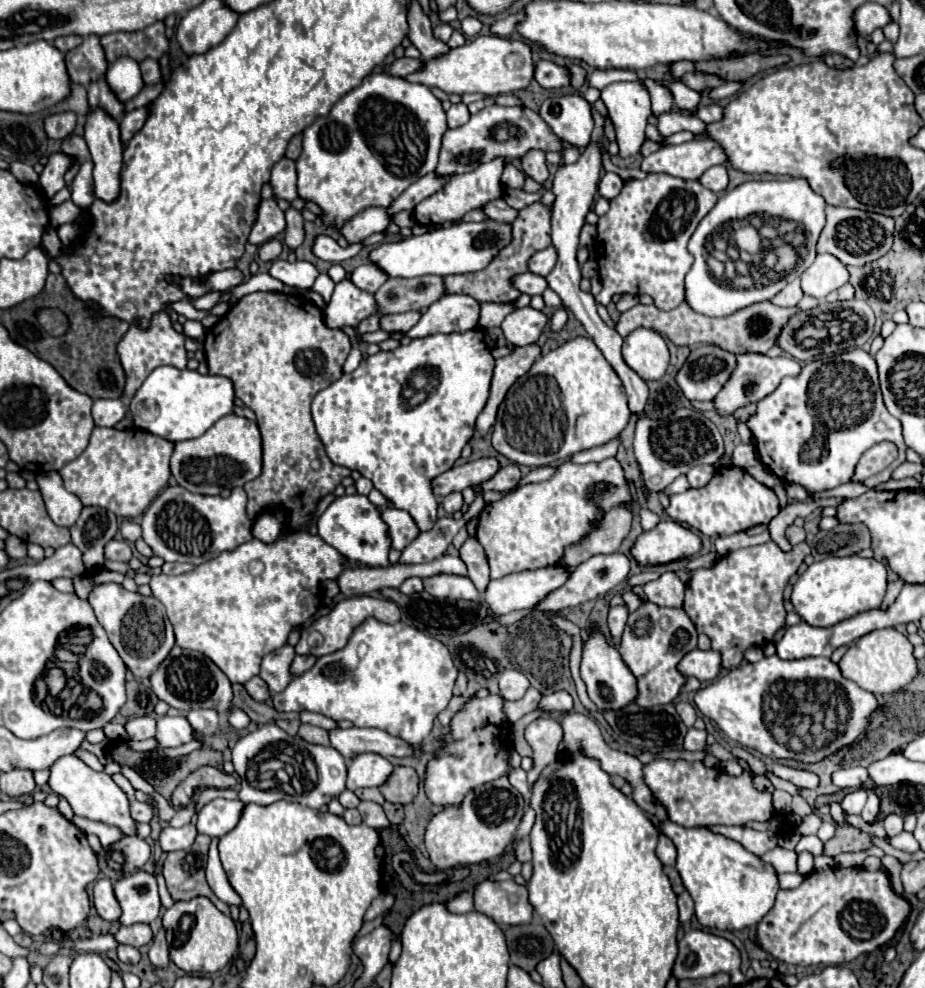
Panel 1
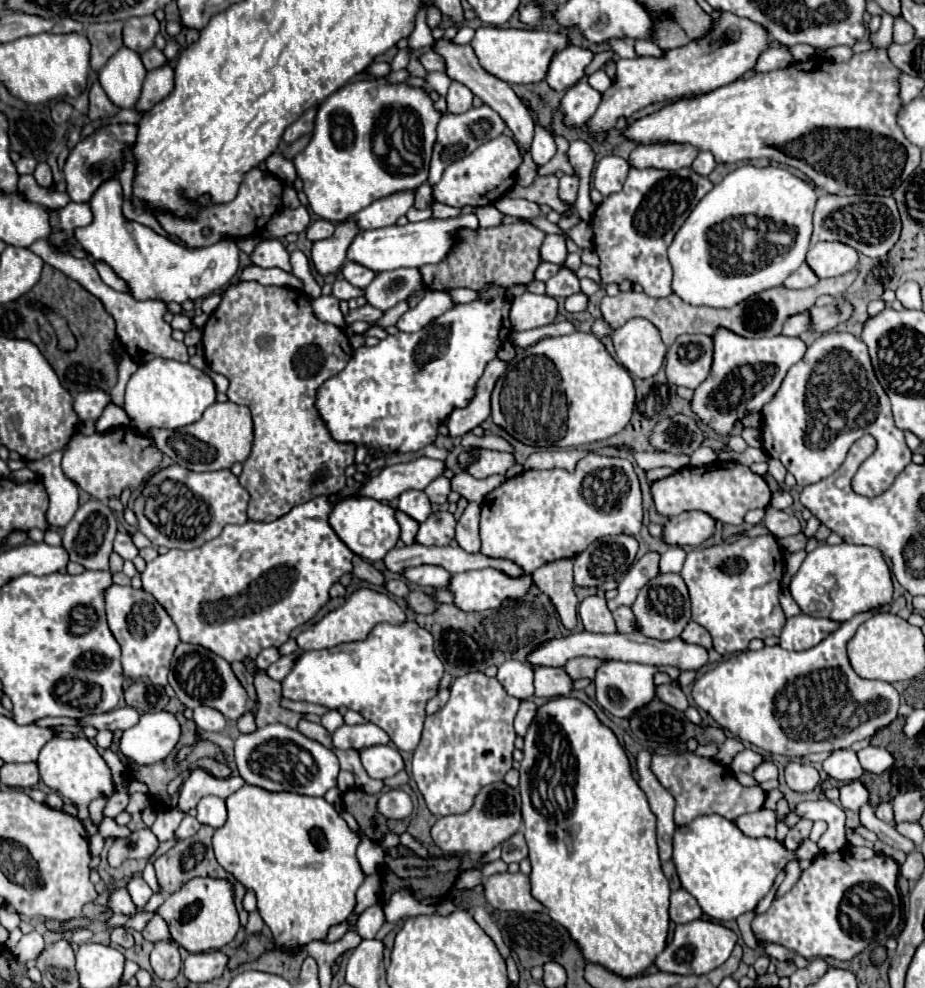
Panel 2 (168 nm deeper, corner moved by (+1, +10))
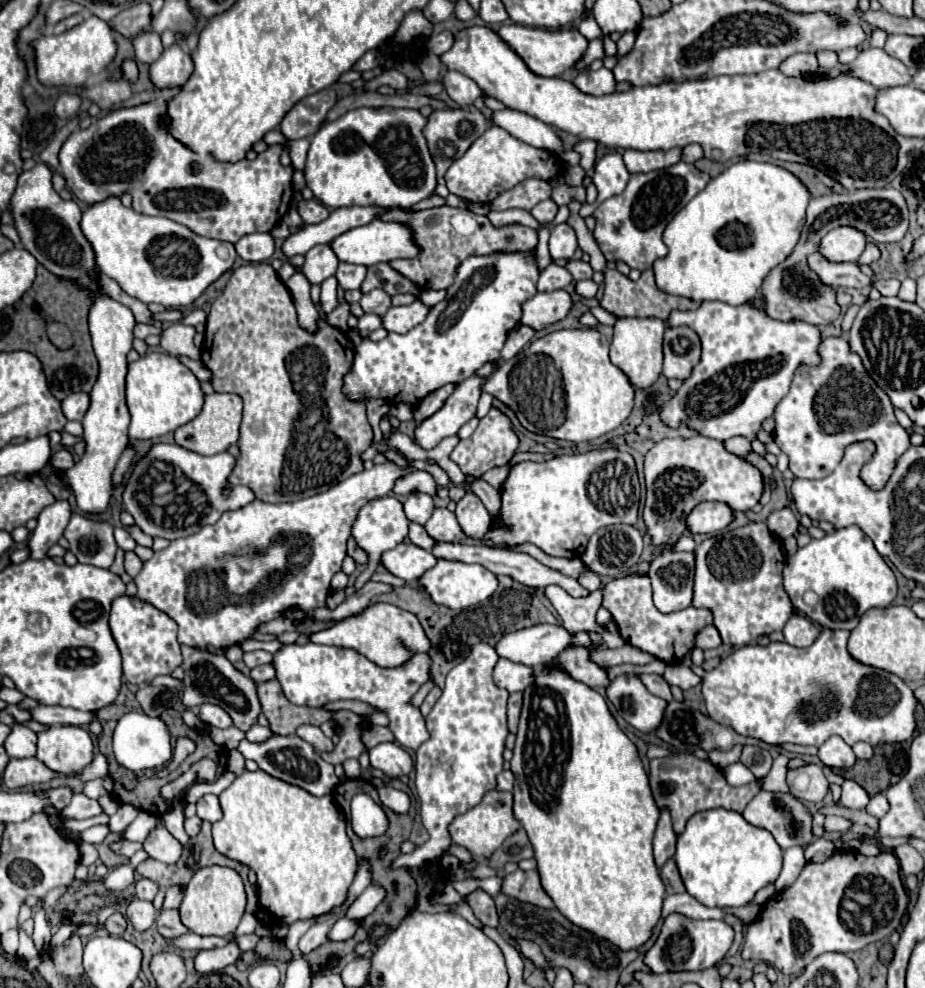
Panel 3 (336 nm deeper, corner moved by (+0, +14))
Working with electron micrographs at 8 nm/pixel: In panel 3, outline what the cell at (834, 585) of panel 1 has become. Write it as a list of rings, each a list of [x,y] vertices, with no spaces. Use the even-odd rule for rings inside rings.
[[[858,526],[834,530],[820,540],[812,538],[810,544],[798,548],[784,564],[784,588],[798,612],[830,630],[852,630],[864,612],[890,606],[898,594],[894,572],[876,552],[874,542]],[[808,590],[818,594],[816,606],[808,606],[802,600]]]

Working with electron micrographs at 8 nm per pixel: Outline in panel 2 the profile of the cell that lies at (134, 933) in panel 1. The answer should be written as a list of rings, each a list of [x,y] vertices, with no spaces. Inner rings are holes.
[[[157,914],[147,922],[147,926],[143,928],[141,934],[143,934],[143,938],[149,940],[149,942],[157,942],[157,940],[167,940],[167,938],[169,938],[167,924],[165,924],[165,920],[163,920],[161,916],[157,916]]]

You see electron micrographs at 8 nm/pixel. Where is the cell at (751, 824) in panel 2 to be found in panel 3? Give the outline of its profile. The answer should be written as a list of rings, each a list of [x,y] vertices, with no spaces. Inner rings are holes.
[[[760,790],[756,794],[756,798],[752,798],[752,802],[748,802],[748,806],[744,808],[742,816],[750,824],[768,830],[776,838],[776,842],[778,842],[778,846],[782,850],[786,850],[790,846],[802,846],[802,848],[806,848],[814,840],[814,834],[812,834],[812,812],[810,812],[810,808],[806,804],[802,804],[790,792],[766,792],[766,790]]]

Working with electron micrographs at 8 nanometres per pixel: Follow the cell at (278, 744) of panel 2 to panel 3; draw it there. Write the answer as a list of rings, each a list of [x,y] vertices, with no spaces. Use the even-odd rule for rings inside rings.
[[[272,736],[270,740],[262,742],[262,744],[252,744],[248,740],[242,740],[238,746],[238,752],[242,752],[244,758],[256,760],[258,766],[264,772],[268,772],[270,776],[276,776],[288,784],[296,784],[314,796],[332,794],[332,790],[338,784],[338,776],[334,774],[334,766],[324,762],[320,758],[320,754],[298,736]]]

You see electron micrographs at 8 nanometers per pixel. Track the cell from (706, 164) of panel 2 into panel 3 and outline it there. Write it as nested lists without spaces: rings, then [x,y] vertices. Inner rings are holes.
[[[688,144],[688,146],[682,148],[682,160],[688,162],[688,164],[696,162],[696,160],[702,158],[702,156],[704,156],[704,154],[702,154],[702,148],[700,148],[698,144]]]

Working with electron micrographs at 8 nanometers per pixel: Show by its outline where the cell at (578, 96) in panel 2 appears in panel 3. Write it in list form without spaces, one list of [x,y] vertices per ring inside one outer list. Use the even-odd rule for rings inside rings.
[[[604,66],[600,70],[596,70],[596,72],[592,72],[592,70],[580,72],[574,78],[574,84],[582,92],[592,94],[592,96],[604,96],[604,94],[612,94],[616,90],[616,80],[614,80],[612,70],[608,70]]]

